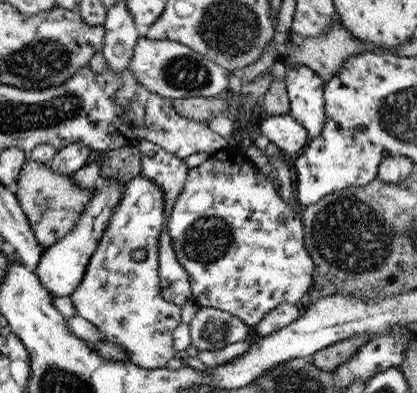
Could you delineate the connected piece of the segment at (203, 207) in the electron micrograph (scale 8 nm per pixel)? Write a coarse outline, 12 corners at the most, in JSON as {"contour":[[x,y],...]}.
{"contour":[[242,151],[165,227],[191,301],[252,328],[313,283],[300,211]]}

